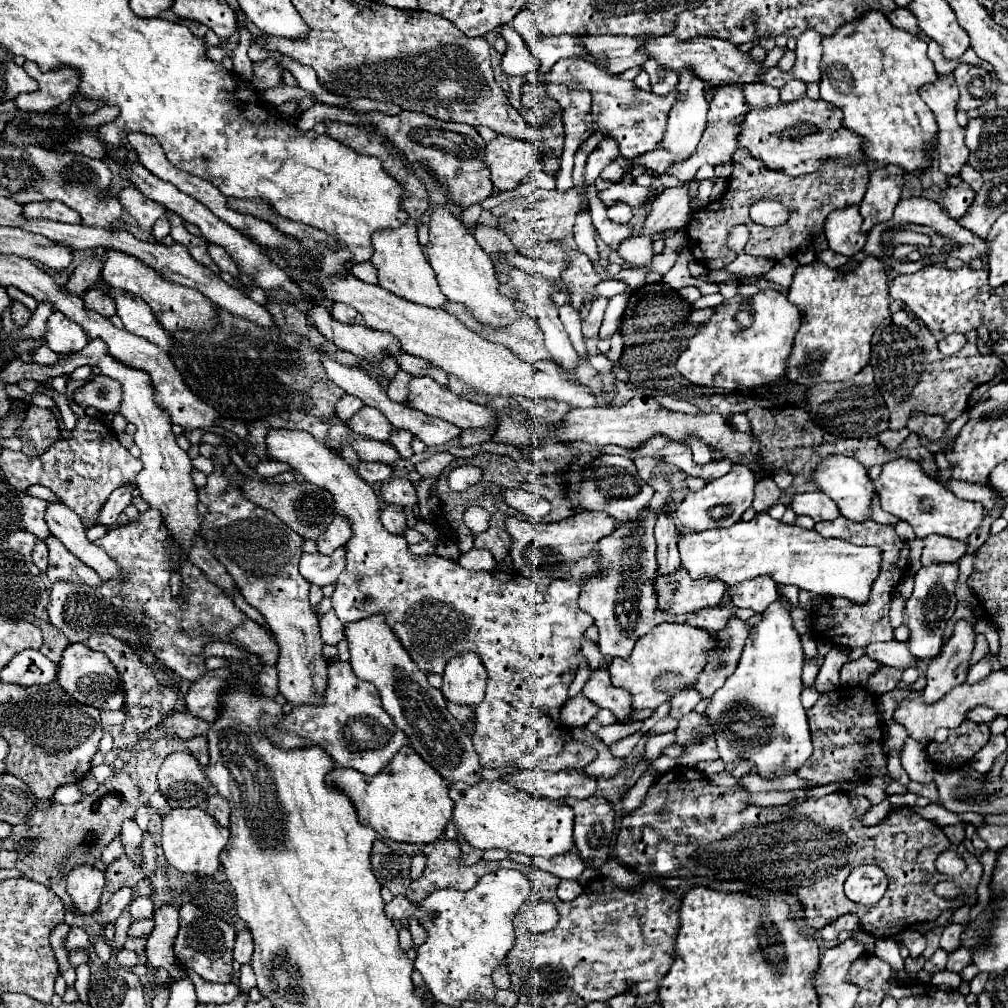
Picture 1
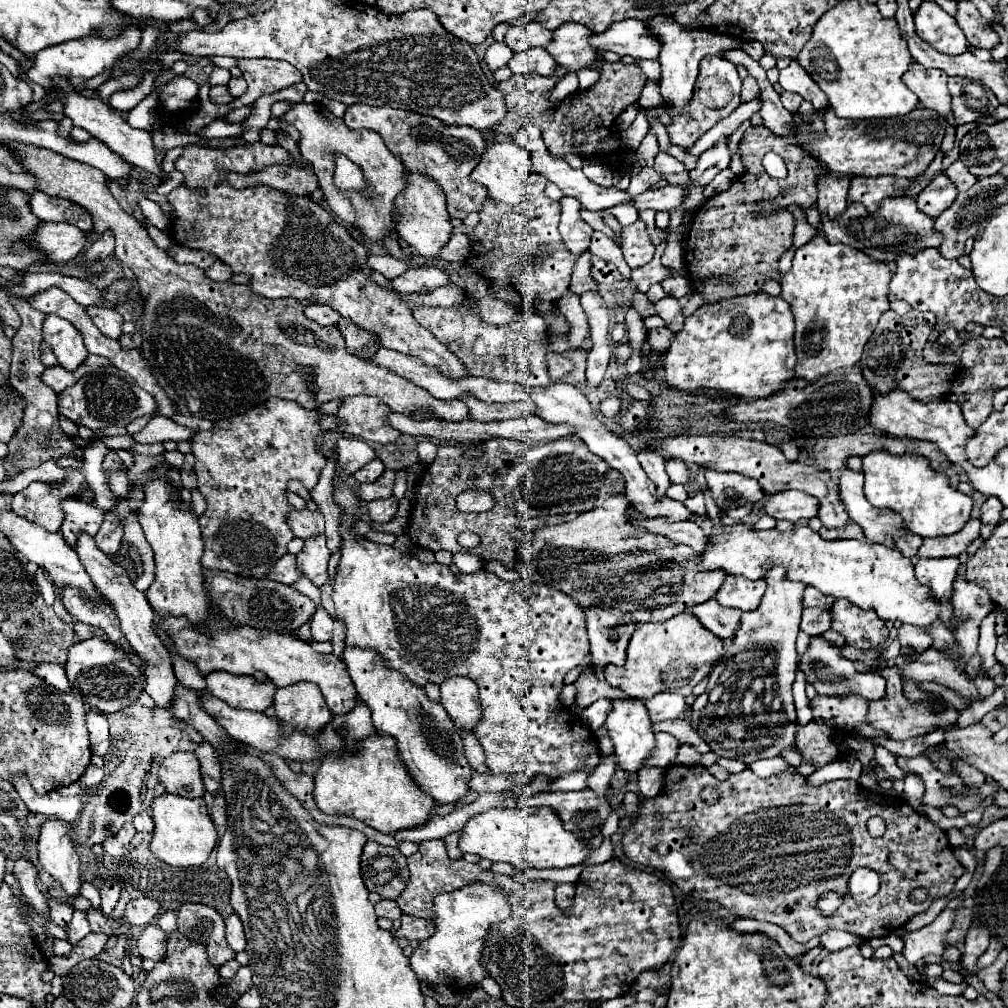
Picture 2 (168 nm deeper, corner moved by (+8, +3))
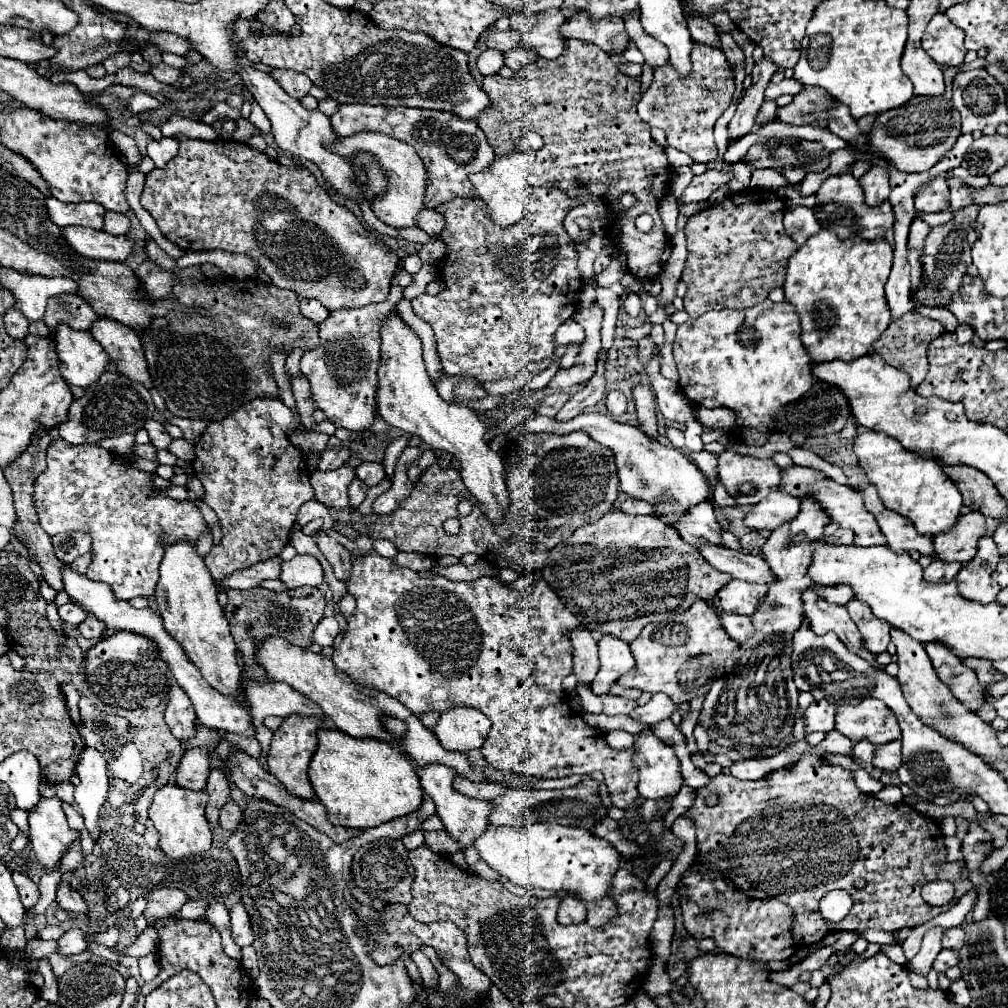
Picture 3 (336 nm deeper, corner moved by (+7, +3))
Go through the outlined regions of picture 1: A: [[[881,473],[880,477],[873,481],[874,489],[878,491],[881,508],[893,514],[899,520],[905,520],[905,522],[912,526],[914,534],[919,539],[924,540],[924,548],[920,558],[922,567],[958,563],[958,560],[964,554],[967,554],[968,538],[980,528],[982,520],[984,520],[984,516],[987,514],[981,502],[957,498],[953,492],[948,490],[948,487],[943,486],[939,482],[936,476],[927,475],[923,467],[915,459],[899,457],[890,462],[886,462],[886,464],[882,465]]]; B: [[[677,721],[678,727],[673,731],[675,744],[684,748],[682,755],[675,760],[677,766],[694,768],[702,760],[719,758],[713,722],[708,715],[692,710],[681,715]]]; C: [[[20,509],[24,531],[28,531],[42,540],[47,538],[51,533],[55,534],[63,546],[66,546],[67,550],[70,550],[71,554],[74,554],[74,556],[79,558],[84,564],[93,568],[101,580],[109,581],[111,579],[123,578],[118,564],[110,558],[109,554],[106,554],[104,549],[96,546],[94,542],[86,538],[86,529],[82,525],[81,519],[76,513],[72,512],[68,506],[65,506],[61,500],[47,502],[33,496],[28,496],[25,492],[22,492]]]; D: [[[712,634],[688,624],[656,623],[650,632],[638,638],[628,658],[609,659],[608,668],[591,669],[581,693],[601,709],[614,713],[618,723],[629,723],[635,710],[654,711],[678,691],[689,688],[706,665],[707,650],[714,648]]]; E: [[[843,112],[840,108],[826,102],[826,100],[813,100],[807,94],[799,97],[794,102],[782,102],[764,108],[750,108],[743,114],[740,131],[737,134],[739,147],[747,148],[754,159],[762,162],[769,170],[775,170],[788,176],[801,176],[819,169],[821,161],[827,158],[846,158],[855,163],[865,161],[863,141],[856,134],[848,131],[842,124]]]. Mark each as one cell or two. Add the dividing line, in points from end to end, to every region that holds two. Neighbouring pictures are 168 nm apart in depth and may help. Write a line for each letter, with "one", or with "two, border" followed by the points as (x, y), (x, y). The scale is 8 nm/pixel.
A: two, border (922, 538), (933, 533), (966, 542)
B: one
C: two, border (47, 502), (44, 510), (44, 519), (51, 532)
D: two, border (607, 668), (610, 681), (617, 687), (622, 687), (630, 694), (630, 706), (633, 710)
E: one

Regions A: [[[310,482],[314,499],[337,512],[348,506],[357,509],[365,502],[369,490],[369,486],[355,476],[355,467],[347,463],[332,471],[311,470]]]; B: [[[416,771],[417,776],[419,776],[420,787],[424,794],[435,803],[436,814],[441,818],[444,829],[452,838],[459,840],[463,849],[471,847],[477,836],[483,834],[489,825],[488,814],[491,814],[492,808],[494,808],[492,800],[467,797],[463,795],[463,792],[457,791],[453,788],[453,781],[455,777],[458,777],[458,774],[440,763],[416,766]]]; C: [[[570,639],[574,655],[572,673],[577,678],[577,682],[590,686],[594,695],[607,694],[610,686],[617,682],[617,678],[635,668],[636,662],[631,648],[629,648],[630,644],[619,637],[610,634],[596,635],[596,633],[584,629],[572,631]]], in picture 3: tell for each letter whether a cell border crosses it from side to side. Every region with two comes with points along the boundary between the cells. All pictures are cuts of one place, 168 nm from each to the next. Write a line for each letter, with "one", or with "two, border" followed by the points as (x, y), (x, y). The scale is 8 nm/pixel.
A: two, border (355, 476), (347, 487), (349, 505)
B: one
C: two, border (599, 635), (596, 643), (599, 666), (590, 685)

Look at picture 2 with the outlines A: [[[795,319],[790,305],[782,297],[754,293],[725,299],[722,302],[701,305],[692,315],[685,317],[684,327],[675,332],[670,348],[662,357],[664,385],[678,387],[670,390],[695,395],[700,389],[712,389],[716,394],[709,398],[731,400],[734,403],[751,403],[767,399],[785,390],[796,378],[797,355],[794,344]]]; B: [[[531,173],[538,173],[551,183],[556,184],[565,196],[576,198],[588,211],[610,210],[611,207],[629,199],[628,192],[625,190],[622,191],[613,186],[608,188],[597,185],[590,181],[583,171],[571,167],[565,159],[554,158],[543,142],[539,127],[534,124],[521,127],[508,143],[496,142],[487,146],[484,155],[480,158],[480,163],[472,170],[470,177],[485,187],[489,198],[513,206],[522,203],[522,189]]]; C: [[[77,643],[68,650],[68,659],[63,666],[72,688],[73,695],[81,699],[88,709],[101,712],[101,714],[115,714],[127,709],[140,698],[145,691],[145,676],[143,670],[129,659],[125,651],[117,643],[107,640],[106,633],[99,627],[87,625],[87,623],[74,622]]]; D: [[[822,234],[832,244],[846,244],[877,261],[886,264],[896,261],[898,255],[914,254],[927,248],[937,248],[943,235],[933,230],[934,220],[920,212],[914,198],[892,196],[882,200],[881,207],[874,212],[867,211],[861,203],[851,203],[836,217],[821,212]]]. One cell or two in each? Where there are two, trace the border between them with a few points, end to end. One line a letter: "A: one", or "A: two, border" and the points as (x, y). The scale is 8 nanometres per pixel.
A: one
B: two, border (512, 140), (523, 146), (529, 153), (530, 162), (535, 172)
C: two, border (105, 637), (91, 636), (77, 640)
D: one

